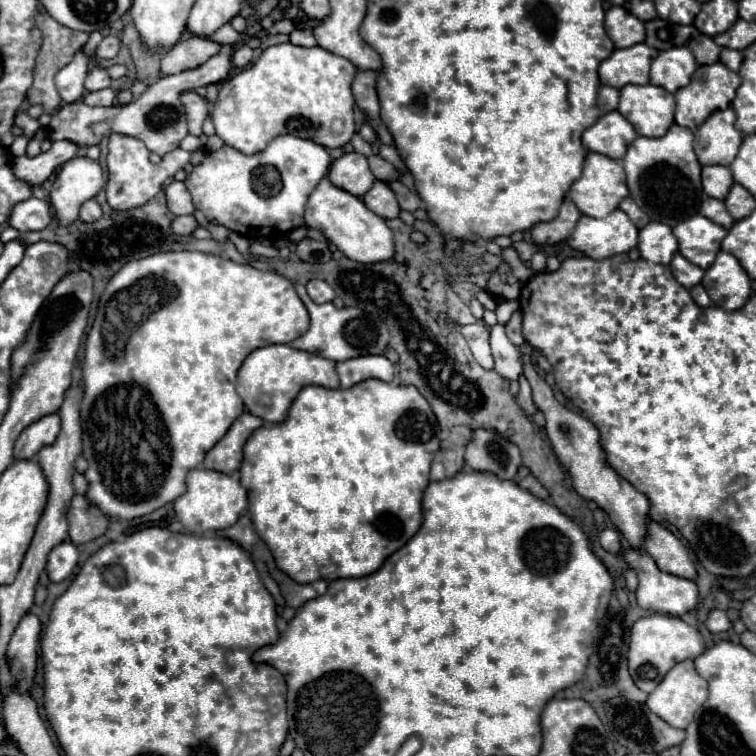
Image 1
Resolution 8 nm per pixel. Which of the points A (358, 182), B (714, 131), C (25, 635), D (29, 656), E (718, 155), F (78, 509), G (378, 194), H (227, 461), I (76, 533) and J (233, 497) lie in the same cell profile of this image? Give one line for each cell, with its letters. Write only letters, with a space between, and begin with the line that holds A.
A
B E
C D
F I
G
H
J

